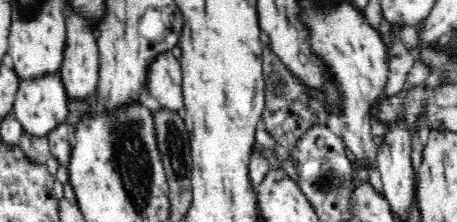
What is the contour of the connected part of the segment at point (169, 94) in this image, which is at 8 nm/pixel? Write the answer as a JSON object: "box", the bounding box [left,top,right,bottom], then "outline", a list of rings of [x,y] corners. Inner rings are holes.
{"box":[147,51,184,114],"outline":[[[172,51],[162,53],[151,66],[147,90],[151,103],[184,114],[183,72]]]}

